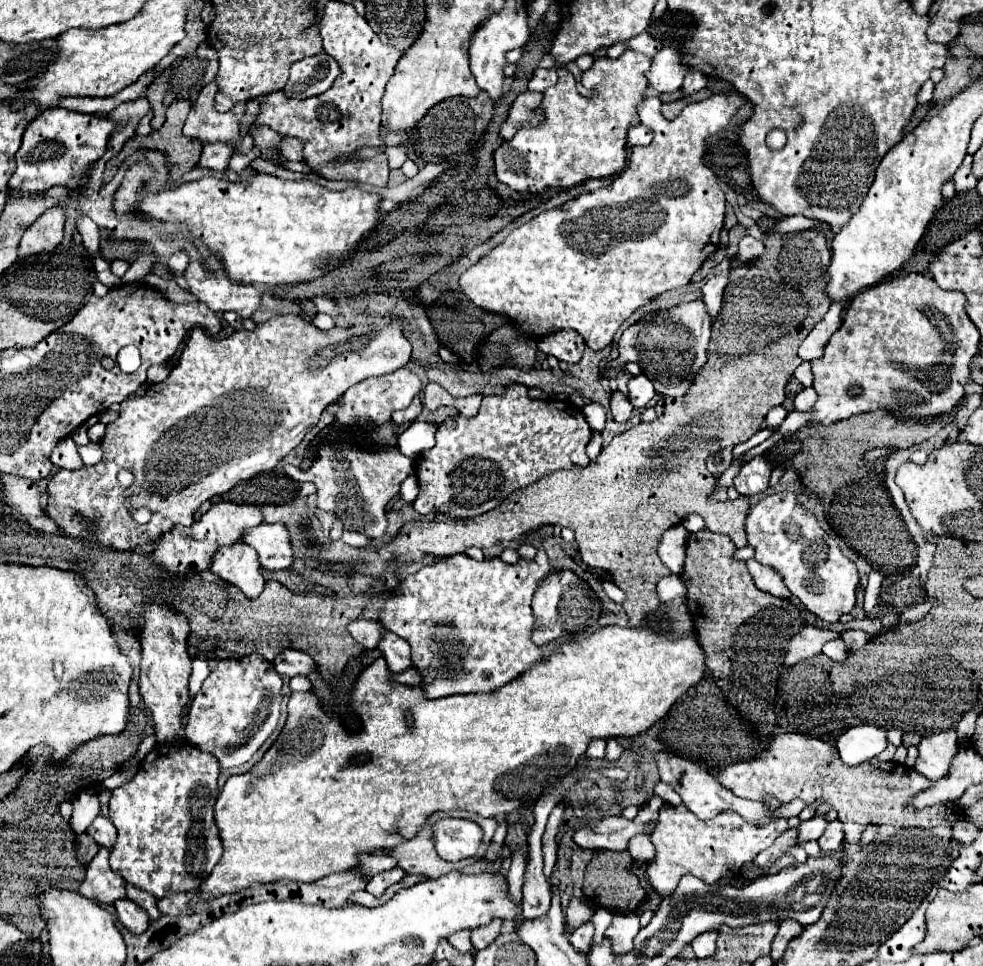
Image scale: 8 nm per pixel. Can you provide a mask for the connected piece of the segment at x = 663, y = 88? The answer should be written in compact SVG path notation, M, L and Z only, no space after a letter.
M664 47L652 57L646 79L660 93L674 93L682 87L686 73L688 69L680 63L680 53L672 47Z

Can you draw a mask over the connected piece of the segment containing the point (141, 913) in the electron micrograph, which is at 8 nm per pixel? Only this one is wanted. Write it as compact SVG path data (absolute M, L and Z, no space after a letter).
M126 899L126 901L116 901L116 911L118 911L118 919L120 923L134 935L140 935L148 929L150 921L146 917L144 909L138 909L138 905L134 905L134 901Z

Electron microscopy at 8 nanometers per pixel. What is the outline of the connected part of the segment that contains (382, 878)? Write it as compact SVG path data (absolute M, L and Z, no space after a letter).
M398 867L390 869L390 871L382 871L382 873L378 873L376 877L372 877L372 879L368 881L366 891L372 893L372 895L376 895L376 897L380 897L390 885L398 883L404 875L406 875L406 873L402 873L402 869L398 869Z

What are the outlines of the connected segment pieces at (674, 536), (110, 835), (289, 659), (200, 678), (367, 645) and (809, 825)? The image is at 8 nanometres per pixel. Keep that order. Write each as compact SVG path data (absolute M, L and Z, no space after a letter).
M682 523L670 527L662 539L660 539L660 559L664 565L668 565L668 569L672 569L674 573L682 571L684 565L684 549L686 549L686 539L688 539L688 531L684 529Z
M98 815L92 825L86 829L86 833L98 843L98 845L106 845L108 849L112 849L114 841L116 841L116 829L112 825L110 819L106 819L103 815Z
M286 649L284 653L280 653L274 659L274 669L280 675L288 675L288 677L296 677L296 675L310 675L316 665L312 661L310 655L302 653L302 651L294 651L294 649Z
M196 657L196 659L192 661L192 677L190 677L190 693L192 693L192 695L202 687L202 683L204 683L204 679L206 679L208 675L210 675L208 661Z
M356 619L352 621L346 631L350 633L350 637L364 649L374 649L378 645L378 637L380 633L384 631L382 625L378 625L376 621L370 621L370 619Z
M814 817L814 819L806 821L806 823L800 823L798 825L798 841L796 841L796 845L804 845L806 841L820 839L826 825L828 825L828 821L824 817Z

